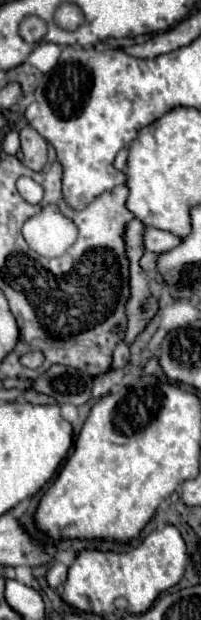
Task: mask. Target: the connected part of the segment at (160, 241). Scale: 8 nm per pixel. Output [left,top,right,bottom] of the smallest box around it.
[144,228,179,256]

